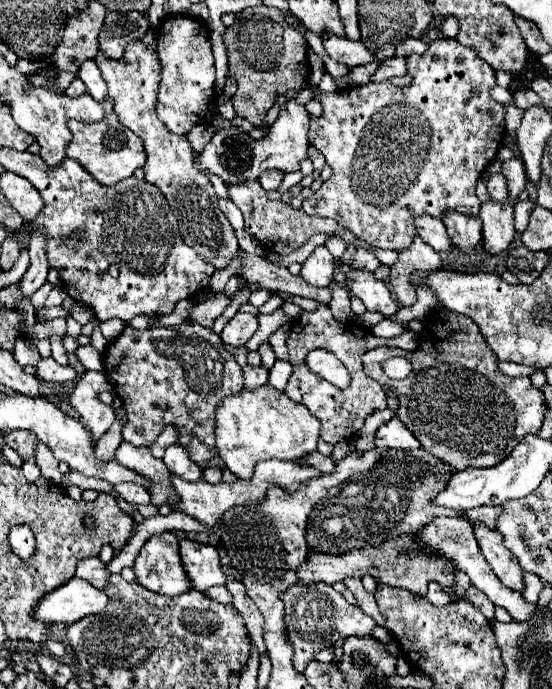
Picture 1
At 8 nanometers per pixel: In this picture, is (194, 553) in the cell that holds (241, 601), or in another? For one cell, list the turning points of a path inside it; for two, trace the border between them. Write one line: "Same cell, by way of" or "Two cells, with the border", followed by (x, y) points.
Two cells, with the border (220, 546), (219, 552), (221, 557), (221, 564), (224, 573), (227, 575), (227, 583), (225, 585)

